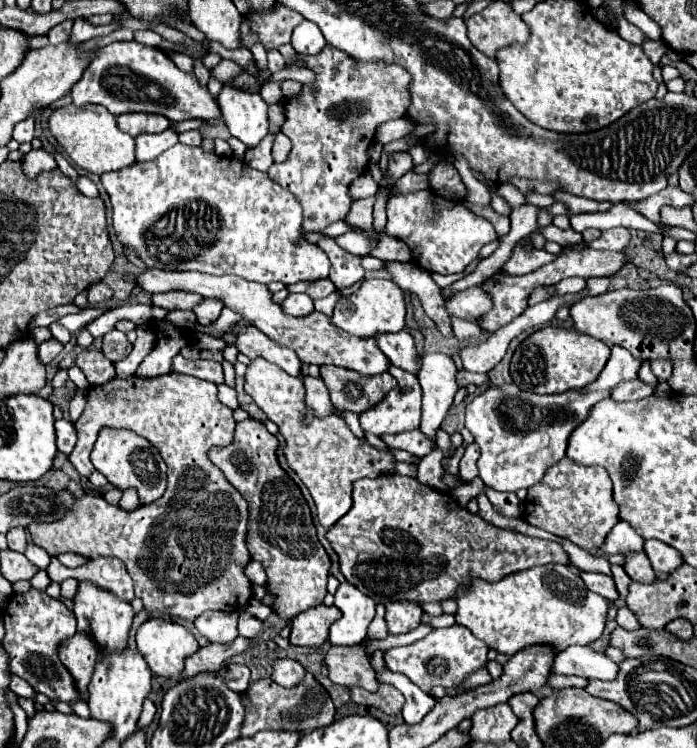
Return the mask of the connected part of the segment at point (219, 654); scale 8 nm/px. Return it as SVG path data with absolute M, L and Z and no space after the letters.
M235 638L231 644L207 644L203 648L199 648L195 654L191 654L185 660L185 668L181 672L183 678L191 678L195 674L201 672L219 672L219 666L223 666L223 662L239 652L243 652L245 648L249 648L249 640L247 638Z

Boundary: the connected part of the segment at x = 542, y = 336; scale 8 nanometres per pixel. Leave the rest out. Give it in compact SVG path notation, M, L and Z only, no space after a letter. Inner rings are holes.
M545 326L525 338L511 358L511 378L521 390L533 394L561 394L591 384L609 360L609 346L569 328Z

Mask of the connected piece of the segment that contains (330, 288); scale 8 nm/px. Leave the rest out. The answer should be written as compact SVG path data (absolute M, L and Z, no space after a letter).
M325 278L325 280L317 280L317 282L309 282L309 284L293 284L293 286L287 286L287 292L289 294L291 292L305 292L313 300L317 300L317 298L325 298L331 292L335 292L335 286L333 286L333 282L329 278Z

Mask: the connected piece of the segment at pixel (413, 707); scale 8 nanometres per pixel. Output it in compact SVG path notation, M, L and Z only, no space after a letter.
M385 668L385 670L377 672L377 680L397 688L405 696L401 714L407 724L421 722L421 718L435 706L435 700L429 694L425 694L419 686L415 686L411 680L407 680L403 674L397 674L397 672L391 672L389 668Z

